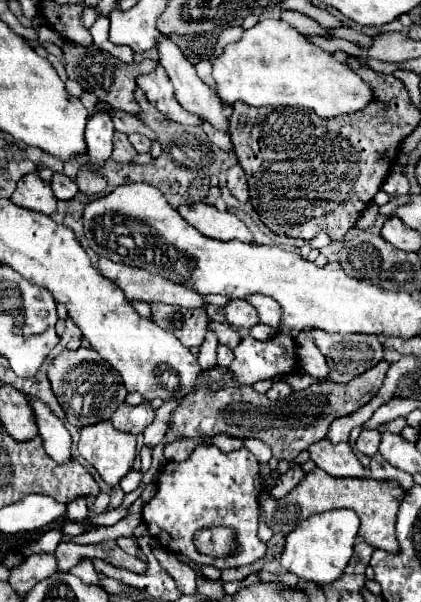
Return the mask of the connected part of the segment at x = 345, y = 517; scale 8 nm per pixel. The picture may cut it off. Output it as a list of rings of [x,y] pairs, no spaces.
[[[330,510],[312,514],[312,518],[304,520],[300,526],[296,526],[296,530],[286,534],[284,550],[280,556],[282,566],[306,582],[316,582],[316,584],[334,582],[344,572],[352,556],[358,526],[360,520],[352,510]]]

